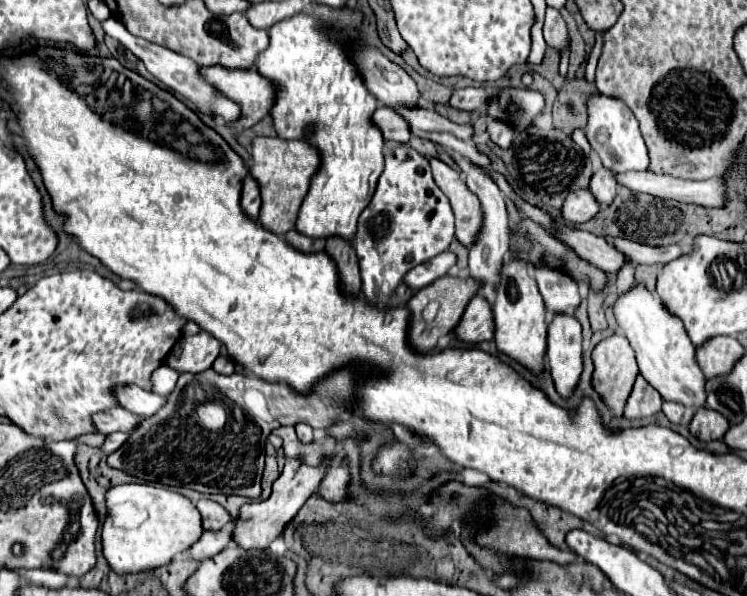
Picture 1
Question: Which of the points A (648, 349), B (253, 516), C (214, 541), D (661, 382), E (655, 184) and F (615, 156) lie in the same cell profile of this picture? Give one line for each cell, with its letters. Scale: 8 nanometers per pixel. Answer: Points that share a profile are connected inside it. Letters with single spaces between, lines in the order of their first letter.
A D
B
C
E
F

